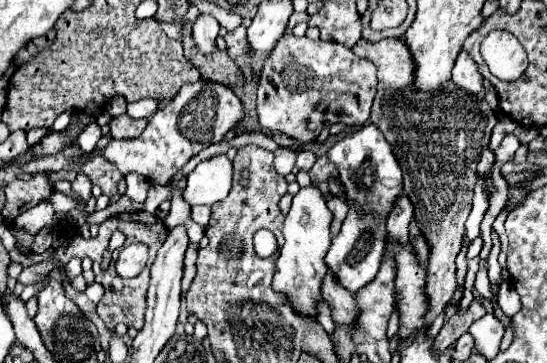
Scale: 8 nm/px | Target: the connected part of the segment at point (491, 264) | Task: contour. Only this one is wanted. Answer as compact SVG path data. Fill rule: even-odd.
M492 231L492 237L494 237L494 249L488 257L488 277L490 277L490 283L494 283L496 287L502 285L502 271L500 271L500 265L498 265L498 253L500 253L500 239L496 235L496 231Z

